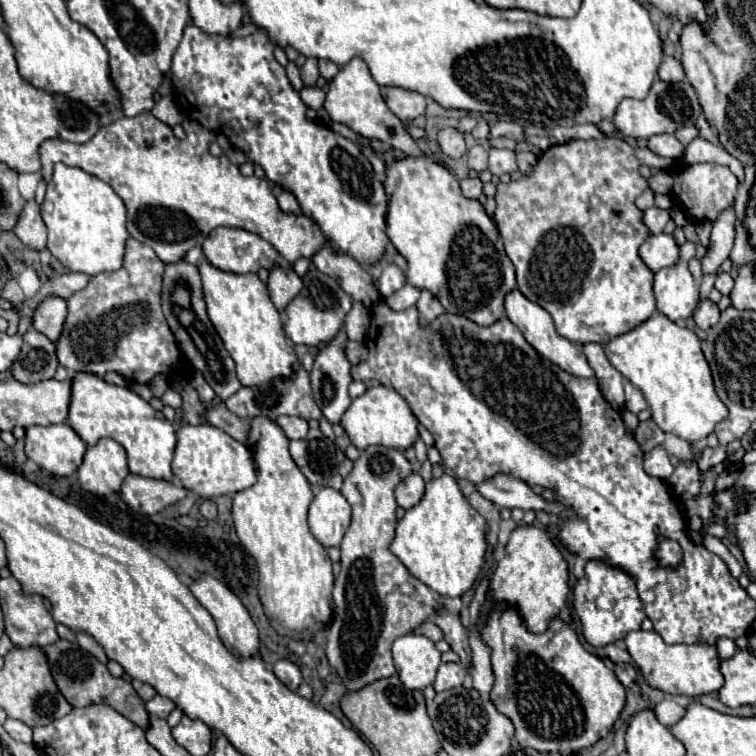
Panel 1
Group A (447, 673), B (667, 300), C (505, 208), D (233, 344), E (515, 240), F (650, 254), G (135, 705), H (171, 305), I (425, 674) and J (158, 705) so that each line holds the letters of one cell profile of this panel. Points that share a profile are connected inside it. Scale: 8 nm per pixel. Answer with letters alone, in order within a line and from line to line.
A
B
C E
D
F
G
H
I
J

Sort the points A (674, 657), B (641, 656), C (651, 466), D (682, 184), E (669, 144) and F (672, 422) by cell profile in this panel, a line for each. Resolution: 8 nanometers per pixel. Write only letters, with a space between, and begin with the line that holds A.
A B
C
D
E
F

